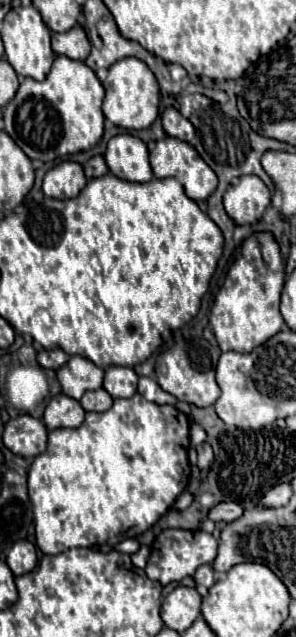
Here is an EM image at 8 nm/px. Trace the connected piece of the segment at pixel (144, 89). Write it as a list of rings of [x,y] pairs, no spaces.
[[[123,58],[109,68],[109,76],[105,80],[105,98],[103,98],[103,114],[115,126],[127,130],[149,128],[153,120],[159,116],[159,84],[149,70],[149,66],[137,58]]]

